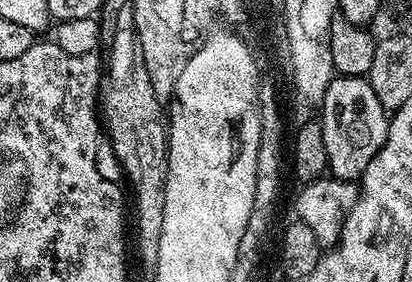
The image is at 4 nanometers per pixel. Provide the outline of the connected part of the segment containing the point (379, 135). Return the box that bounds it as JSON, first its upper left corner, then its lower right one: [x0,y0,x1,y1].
[318,75,390,181]

